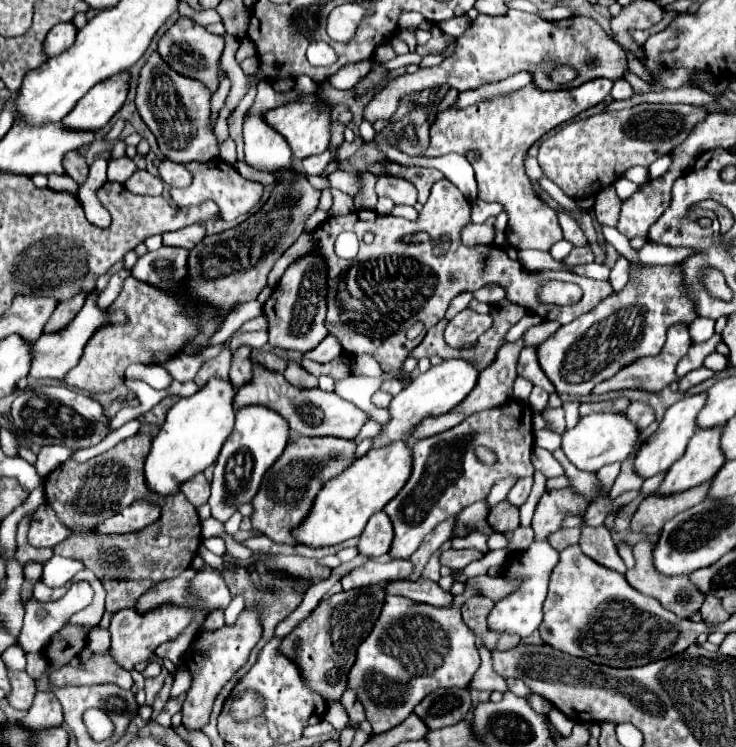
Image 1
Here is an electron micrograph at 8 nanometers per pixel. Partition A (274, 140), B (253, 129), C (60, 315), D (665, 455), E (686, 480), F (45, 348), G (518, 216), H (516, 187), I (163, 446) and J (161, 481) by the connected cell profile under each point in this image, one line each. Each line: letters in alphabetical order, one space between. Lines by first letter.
A B
C
D
E
F
G H
I J

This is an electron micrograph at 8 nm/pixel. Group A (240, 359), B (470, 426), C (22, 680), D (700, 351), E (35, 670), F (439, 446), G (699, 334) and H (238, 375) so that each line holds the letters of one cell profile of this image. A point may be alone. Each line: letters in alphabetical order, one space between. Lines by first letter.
A H
B F
C
D
E
G

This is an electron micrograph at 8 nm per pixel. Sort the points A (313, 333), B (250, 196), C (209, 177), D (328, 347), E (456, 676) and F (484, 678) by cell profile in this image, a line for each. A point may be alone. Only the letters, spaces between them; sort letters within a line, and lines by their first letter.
A
B C
D
E
F

